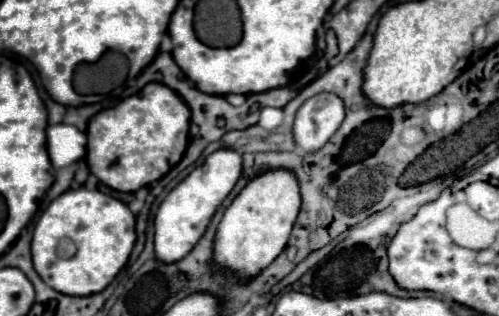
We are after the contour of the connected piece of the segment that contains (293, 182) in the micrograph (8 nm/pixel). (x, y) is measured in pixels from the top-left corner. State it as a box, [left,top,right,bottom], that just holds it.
[214,168,300,278]

